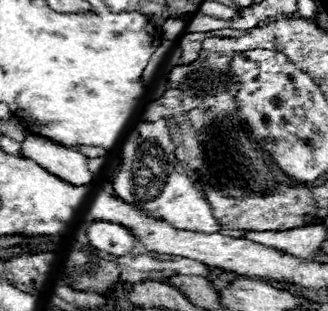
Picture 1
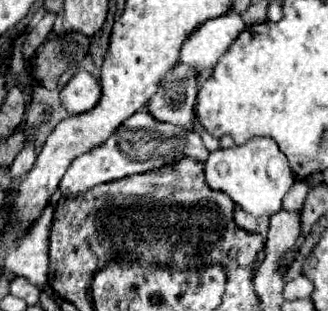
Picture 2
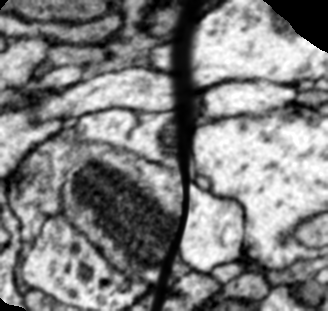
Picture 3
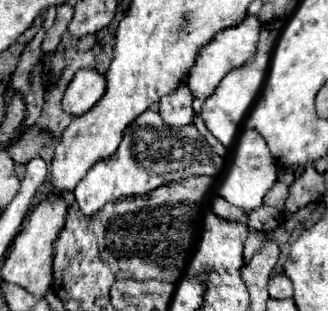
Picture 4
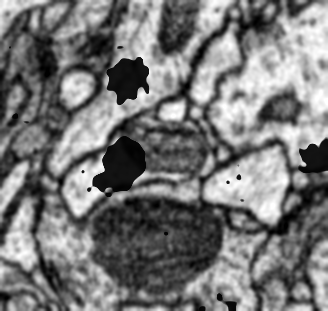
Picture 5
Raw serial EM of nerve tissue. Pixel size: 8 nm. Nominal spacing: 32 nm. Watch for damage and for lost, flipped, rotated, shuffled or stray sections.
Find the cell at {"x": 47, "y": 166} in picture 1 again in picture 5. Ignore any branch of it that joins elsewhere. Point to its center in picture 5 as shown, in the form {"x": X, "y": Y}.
{"x": 224, "y": 54}

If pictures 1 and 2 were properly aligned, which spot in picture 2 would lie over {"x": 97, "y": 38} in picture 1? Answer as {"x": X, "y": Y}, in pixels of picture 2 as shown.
{"x": 325, "y": 114}

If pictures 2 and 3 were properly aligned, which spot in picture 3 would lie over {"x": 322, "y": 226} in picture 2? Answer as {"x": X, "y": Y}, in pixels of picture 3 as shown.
{"x": 229, "y": 309}

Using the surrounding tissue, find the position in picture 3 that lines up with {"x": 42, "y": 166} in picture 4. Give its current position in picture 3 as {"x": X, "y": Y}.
{"x": 70, "y": 79}

